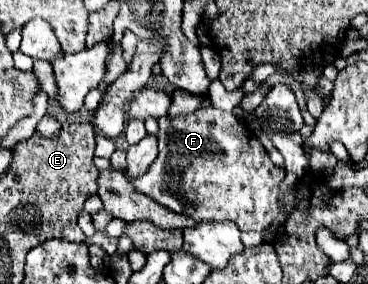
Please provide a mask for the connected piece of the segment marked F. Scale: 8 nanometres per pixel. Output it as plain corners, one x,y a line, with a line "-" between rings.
202,107
190,115
178,115
174,119
162,117
158,119
158,147
160,153
156,161
150,165
146,175
130,177
124,171
124,177
132,183
138,193
148,195
156,203
176,211
190,215
196,221
234,221
240,231
266,231
272,221
280,215
280,183
284,179
284,171
276,167
258,137
244,125
242,119
234,117
228,111
216,107

